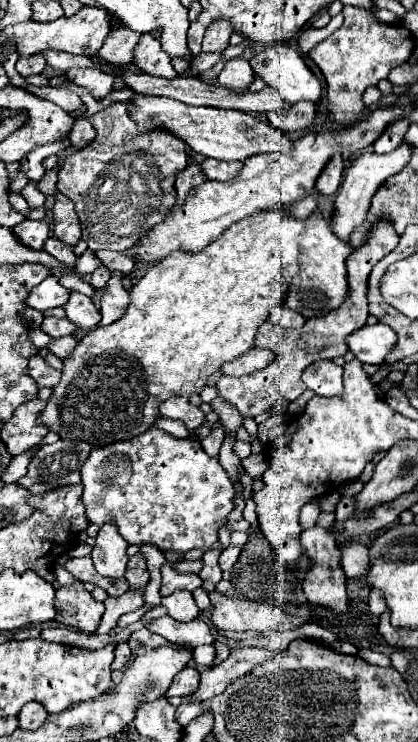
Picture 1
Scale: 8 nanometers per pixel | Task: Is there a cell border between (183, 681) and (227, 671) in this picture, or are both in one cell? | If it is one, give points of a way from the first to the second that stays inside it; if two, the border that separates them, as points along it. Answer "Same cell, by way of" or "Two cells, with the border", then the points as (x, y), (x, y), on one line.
Two cells, with the border (191, 697), (194, 695), (194, 692), (196, 692), (196, 690), (198, 689), (200, 674)

